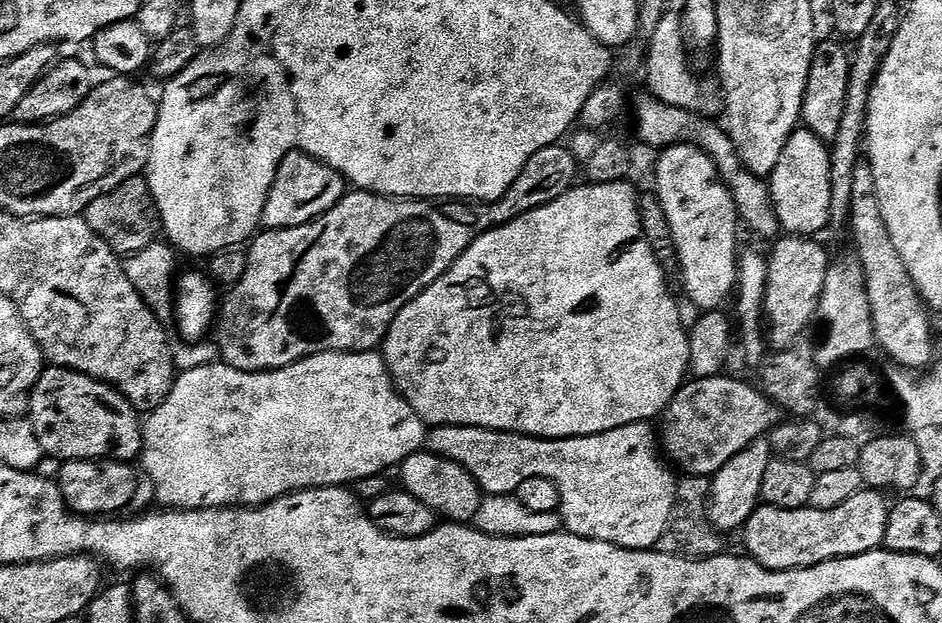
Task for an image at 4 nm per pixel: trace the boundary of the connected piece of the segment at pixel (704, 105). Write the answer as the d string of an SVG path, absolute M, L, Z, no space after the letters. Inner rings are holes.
M672 10L665 11L662 22L658 22L658 30L650 33L648 44L648 52L646 48L646 60L648 56L648 88L647 91L653 96L657 96L662 102L666 102L670 106L678 106L685 108L687 112L695 112L703 114L708 118L716 118L724 111L724 97L722 89L715 79L700 81L698 77L692 73L692 68L688 65L689 49L686 47L684 38L684 21L679 15L676 16Z

